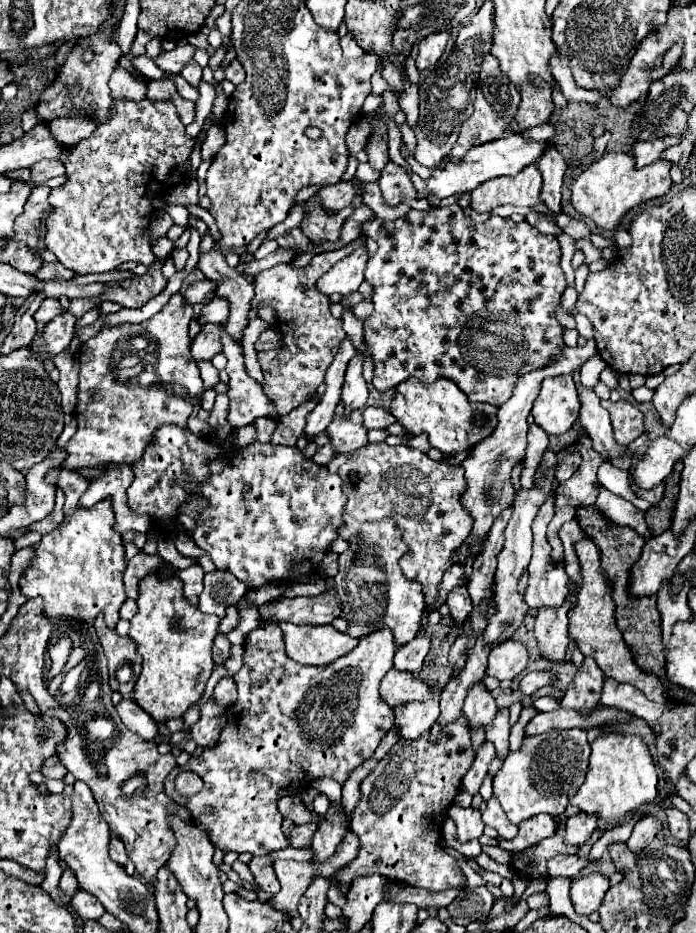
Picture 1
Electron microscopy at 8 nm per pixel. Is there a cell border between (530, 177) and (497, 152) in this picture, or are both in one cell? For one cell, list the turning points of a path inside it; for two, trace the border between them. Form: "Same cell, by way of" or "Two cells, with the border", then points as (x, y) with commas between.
Two cells, with the border (470, 193), (490, 179), (518, 175), (528, 165), (537, 164)

